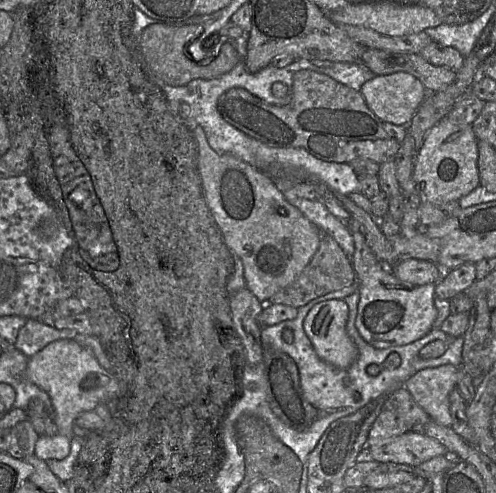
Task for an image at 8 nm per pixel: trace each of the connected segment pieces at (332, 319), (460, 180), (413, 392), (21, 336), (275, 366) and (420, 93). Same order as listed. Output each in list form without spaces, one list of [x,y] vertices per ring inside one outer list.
[[[334,299],[316,304],[303,321],[317,356],[338,369],[349,367],[358,356],[346,330],[347,320],[348,305],[343,299]]]
[[[442,118],[428,132],[414,158],[412,178],[421,202],[442,204],[458,201],[480,185],[477,137],[469,124]]]
[[[441,365],[416,372],[403,385],[416,403],[442,426],[451,427],[449,395],[457,387],[458,367]]]
[[[27,319],[19,330],[14,346],[31,358],[48,344],[61,339],[73,339],[77,334],[78,332],[72,329],[57,329],[39,320]]]
[[[263,350],[267,379],[267,399],[274,414],[296,431],[306,431],[321,417],[321,413],[304,397],[297,365],[294,360],[279,350]]]
[[[396,72],[387,75],[376,75],[366,81],[360,93],[368,108],[383,122],[407,126],[416,114],[419,106],[427,97],[427,90],[413,75],[406,72]]]

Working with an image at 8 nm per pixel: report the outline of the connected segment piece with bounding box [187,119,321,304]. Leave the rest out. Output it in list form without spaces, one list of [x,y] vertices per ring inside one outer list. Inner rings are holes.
[[[192,119],[187,121],[197,142],[198,169],[206,203],[229,251],[239,256],[243,263],[246,287],[262,304],[266,304],[271,296],[291,284],[308,265],[319,247],[321,230],[289,203],[269,175],[235,156],[216,153],[210,147],[203,128]]]

